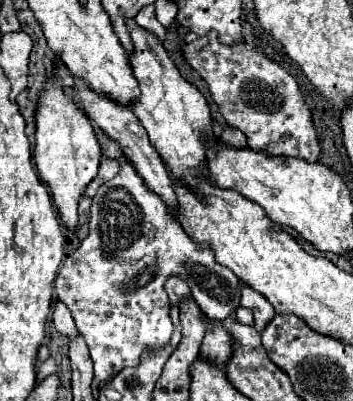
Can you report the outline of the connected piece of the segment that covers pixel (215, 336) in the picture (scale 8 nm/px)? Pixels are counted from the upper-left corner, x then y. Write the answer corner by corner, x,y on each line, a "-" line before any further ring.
217,325
207,327
205,339
201,343
201,351
217,365
225,365
233,353
233,339
223,327
217,327

